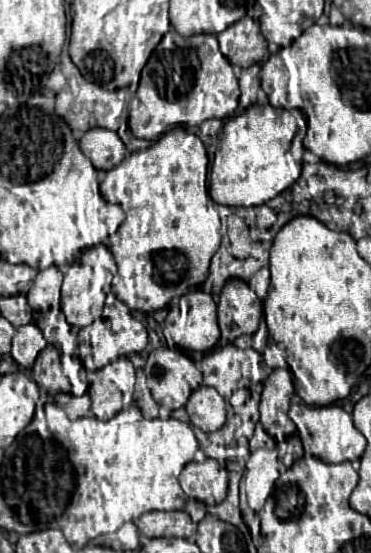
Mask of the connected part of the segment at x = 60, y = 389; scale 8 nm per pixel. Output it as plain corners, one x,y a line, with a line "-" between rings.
45,349
31,370
31,376
43,391
57,395
57,393
69,393
69,383
61,375
59,367
59,357
61,353
57,349

